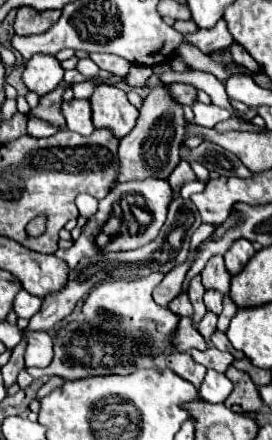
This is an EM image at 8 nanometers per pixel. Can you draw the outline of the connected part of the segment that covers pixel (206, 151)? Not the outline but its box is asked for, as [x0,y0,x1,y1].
[181,141,253,177]

